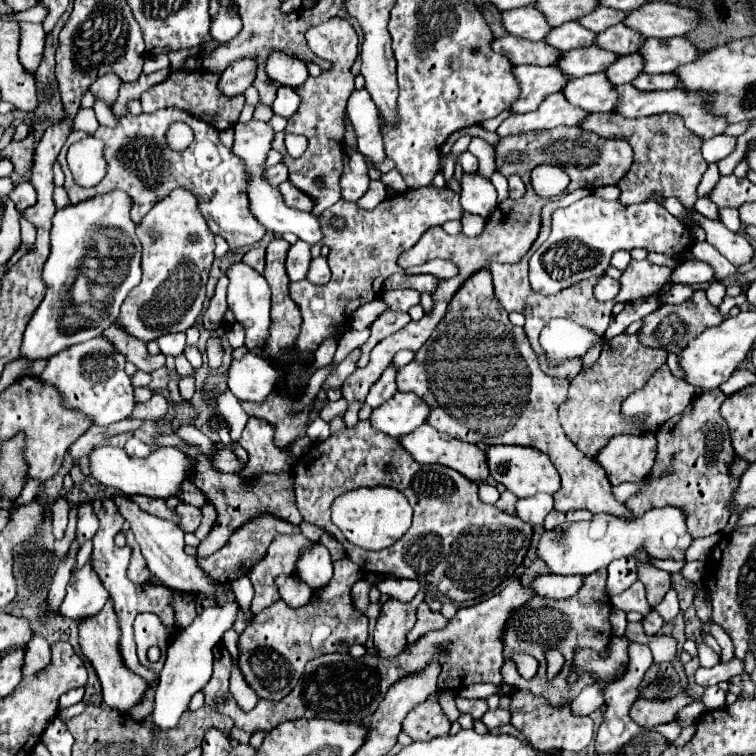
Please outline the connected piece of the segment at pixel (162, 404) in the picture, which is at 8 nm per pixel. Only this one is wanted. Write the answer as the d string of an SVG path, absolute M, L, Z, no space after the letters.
M154 395L146 403L138 403L130 415L130 419L146 419L146 421L158 421L164 417L168 409L168 401L164 401L162 395Z

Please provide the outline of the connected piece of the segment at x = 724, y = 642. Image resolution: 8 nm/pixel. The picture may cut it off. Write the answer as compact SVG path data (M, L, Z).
M708 623L702 625L702 631L710 633L719 643L721 647L722 662L726 663L731 659L734 659L734 646L731 638L727 633L716 623Z

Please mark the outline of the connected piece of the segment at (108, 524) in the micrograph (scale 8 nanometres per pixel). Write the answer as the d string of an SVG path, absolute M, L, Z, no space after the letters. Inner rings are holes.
M94 499L92 501L92 509L96 513L96 517L100 519L100 529L94 537L94 549L92 549L92 555L90 555L90 563L92 563L92 569L96 571L96 575L100 577L102 585L106 587L106 591L110 593L110 599L112 599L112 605L114 605L114 611L120 619L120 629L122 629L122 639L120 639L120 651L122 651L122 657L124 657L124 663L134 671L138 673L146 683L150 683L152 679L156 679L156 673L150 671L150 669L144 669L136 657L136 647L134 647L134 629L132 629L132 623L134 623L134 617L140 613L140 611L152 611L156 613L164 625L172 627L174 623L174 617L172 617L172 605L168 605L168 601L172 599L172 589L168 587L162 587L162 585L152 585L152 583L144 583L144 585L136 585L132 583L128 577L126 577L126 569L128 569L128 563L130 563L130 555L132 551L128 547L116 547L114 543L114 537L116 533L122 529L122 523L124 523L124 517L120 515L116 503L112 499Z

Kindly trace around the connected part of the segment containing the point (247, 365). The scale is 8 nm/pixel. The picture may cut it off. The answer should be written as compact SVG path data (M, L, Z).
M252 353L232 359L228 367L228 389L240 401L264 401L276 389L276 381L280 381L278 371Z

